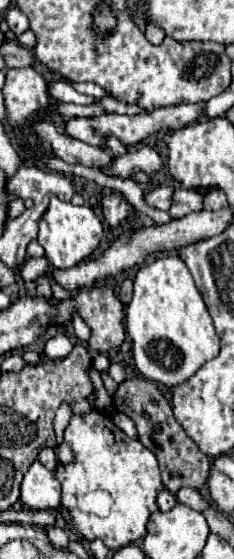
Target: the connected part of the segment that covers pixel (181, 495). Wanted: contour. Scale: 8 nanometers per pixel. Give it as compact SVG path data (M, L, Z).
M180 488L180 492L176 492L176 500L194 508L194 510L198 510L198 512L202 512L208 506L208 502L202 500L200 492L194 490L194 488Z

